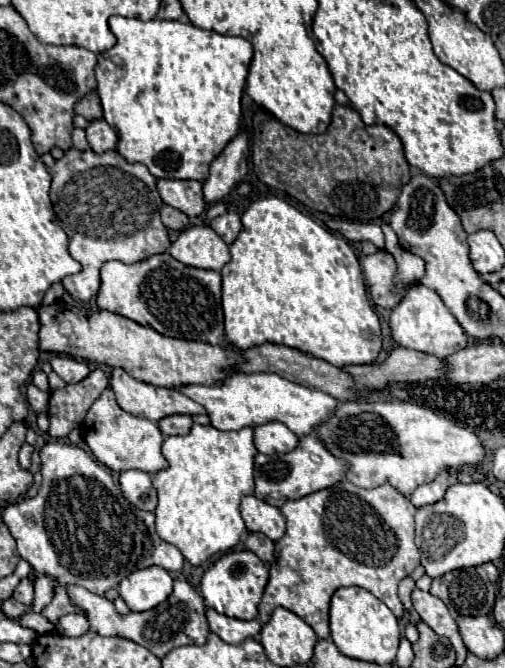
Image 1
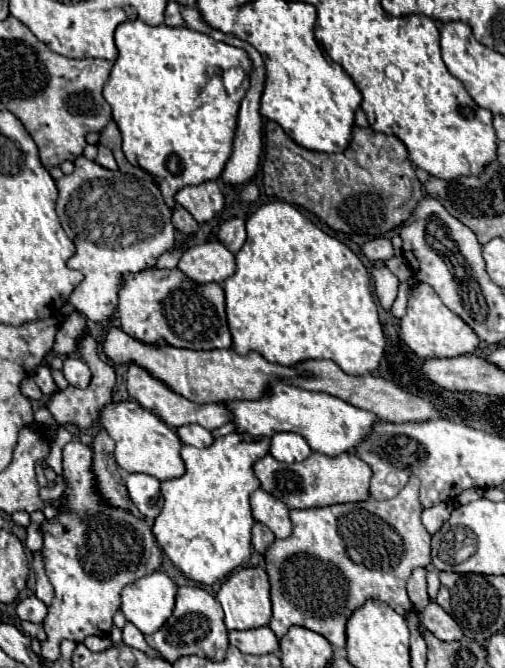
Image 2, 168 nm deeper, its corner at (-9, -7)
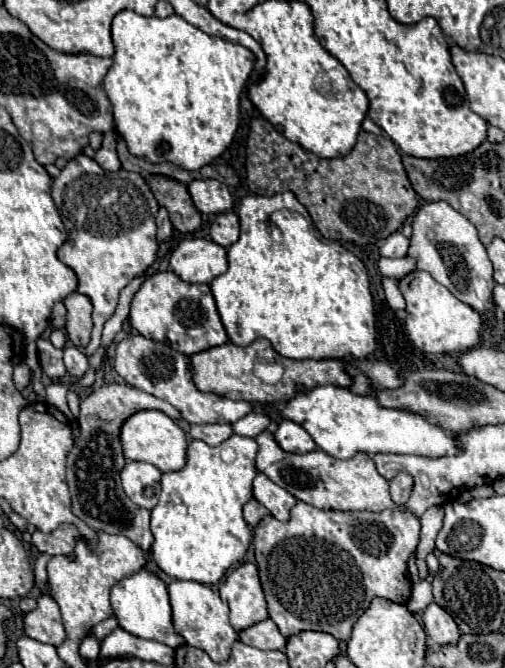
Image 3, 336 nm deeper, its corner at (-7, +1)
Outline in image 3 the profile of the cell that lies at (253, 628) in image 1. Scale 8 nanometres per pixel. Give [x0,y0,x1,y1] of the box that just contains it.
[239,619,287,649]

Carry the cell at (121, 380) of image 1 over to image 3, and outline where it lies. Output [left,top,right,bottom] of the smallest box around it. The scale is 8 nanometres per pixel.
[115,335,251,423]

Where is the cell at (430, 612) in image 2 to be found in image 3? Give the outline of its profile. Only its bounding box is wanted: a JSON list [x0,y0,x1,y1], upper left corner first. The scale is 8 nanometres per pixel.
[421,603,459,643]

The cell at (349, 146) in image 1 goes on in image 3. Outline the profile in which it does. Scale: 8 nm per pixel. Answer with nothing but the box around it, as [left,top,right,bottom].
[247,117,419,245]

